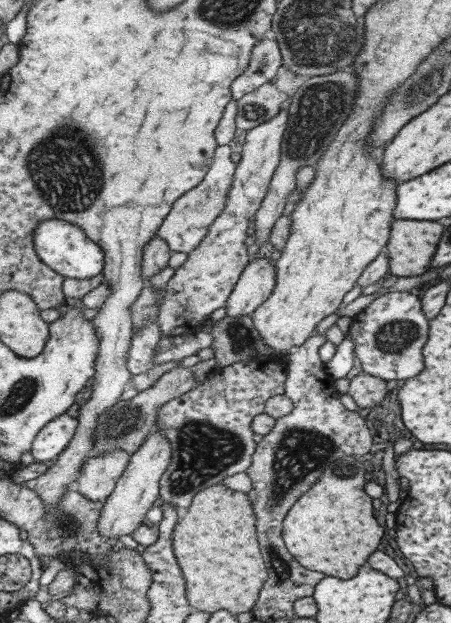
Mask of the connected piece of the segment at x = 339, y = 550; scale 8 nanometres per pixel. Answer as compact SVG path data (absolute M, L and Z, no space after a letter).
M357 463L351 467L343 468L337 466L340 472L334 474L334 470L326 470L322 474L322 478L306 492L302 494L302 498L298 498L298 502L290 508L286 520L284 520L284 542L288 552L310 571L315 571L326 575L326 577L336 577L342 579L352 578L358 574L360 566L365 566L364 562L368 562L368 557L372 552L376 552L376 546L382 541L385 530L376 522L374 514L372 514L372 498L364 492L364 484L370 482L370 478L366 478L366 466Z

